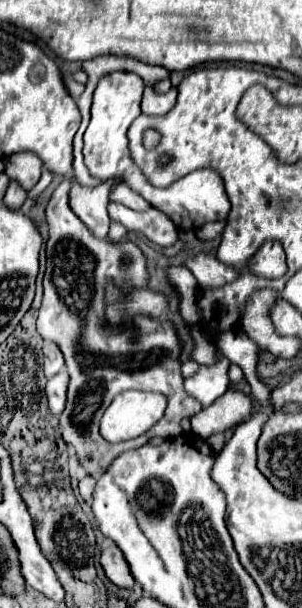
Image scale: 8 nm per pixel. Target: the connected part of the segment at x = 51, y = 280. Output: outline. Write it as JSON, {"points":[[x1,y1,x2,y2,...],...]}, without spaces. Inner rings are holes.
{"points":[[67,179,53,191,45,215,49,225,49,241,45,247,47,271,43,277,43,303,39,307,37,333,43,339,57,343,69,373,67,405,61,415,61,439,73,447,75,457,87,475,101,477,101,473,109,469,119,453,141,447,155,435,179,435,179,421,187,415,199,413,201,405,183,389,183,377,179,373,179,337,171,323,135,317,133,327,121,327,115,333,105,325,103,287,109,279,123,289,147,285,141,249,127,239,123,245,113,245,107,239,93,237,69,207],[129,389,163,393,167,397,165,415,155,427,149,429,149,433,131,441,109,443,97,431,99,421,113,397]]}

